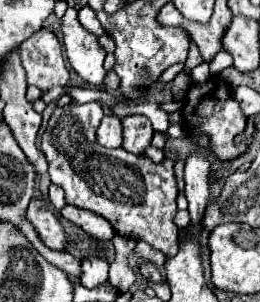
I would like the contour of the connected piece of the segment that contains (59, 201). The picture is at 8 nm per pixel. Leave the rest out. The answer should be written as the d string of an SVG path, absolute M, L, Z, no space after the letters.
M50 184L48 198L50 198L50 202L52 202L52 206L54 206L56 210L62 210L62 208L66 206L66 202L64 202L64 190L62 190L60 186L54 186L54 184Z

